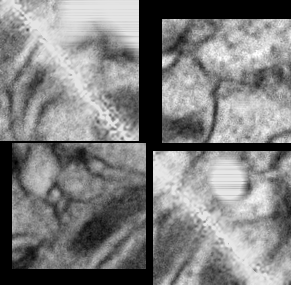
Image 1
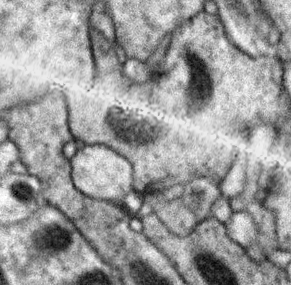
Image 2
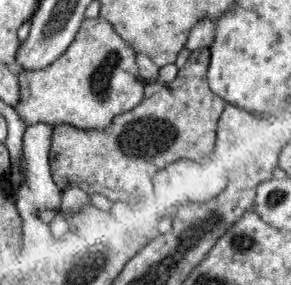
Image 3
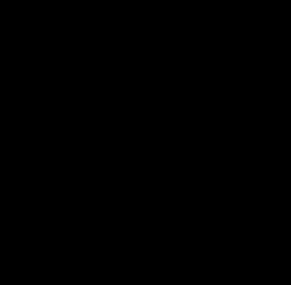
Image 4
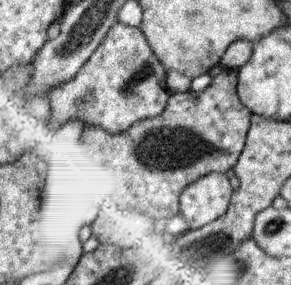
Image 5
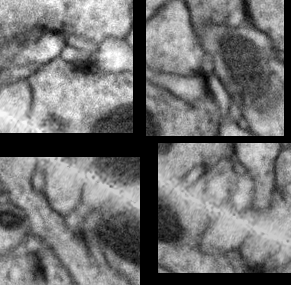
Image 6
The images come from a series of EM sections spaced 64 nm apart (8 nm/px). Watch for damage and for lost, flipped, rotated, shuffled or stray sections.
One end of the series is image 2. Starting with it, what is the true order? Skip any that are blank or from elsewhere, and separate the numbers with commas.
2, 3, 5, 1, 6

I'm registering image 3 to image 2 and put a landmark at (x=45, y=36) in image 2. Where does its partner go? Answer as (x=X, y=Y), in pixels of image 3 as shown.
(x=257, y=43)

